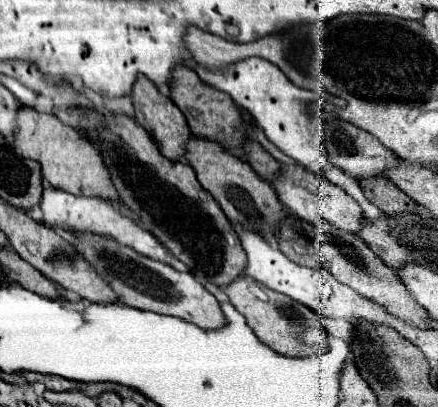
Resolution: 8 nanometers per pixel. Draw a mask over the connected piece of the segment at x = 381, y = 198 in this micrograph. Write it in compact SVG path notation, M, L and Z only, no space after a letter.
M385 177L359 179L359 185L361 185L365 197L387 215L401 213L401 211L409 211L409 213L417 211L417 203L413 203L413 199L409 195L405 195L401 189L397 189L397 185L393 185Z

